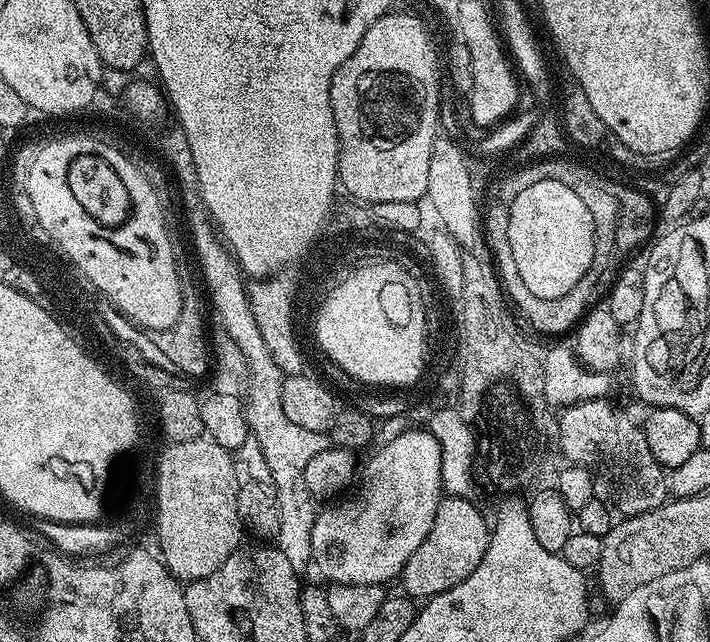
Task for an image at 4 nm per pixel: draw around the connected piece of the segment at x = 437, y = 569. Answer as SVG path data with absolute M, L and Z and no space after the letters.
M445 495L441 499L438 510L434 514L434 526L430 526L430 534L426 534L426 538L422 538L422 546L418 546L418 550L414 550L414 554L410 554L410 558L404 563L402 581L404 580L405 589L403 588L403 591L409 597L427 598L442 594L446 590L458 586L458 582L462 582L462 578L470 578L470 574L474 574L474 566L478 566L478 562L482 562L482 554L486 554L488 549L490 524L489 521L484 521L483 514L471 504L472 502L467 496Z

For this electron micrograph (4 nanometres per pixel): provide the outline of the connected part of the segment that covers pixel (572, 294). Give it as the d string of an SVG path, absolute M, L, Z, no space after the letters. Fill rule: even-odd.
M491 252L490 260L495 267L496 275L500 277L500 287L504 290L504 295L510 301L511 307L522 317L523 323L529 329L541 332L544 336L556 336L552 338L564 338L564 335L571 333L584 319L584 313L593 307L596 296L596 286L600 282L599 267L593 266L585 276L562 298L557 300L547 300L538 298L538 294L530 294L525 280L518 275L518 265L514 262L514 254L510 252Z

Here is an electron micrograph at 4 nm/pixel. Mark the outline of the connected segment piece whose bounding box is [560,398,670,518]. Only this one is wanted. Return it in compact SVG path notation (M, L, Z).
M611 399L582 400L579 404L569 404L560 416L560 452L568 464L581 464L583 468L591 468L601 481L608 483L612 491L611 503L621 517L637 516L653 512L668 503L668 476L666 469L657 462L654 454L650 454L650 446L646 443L644 429L636 424L620 408L612 408Z

